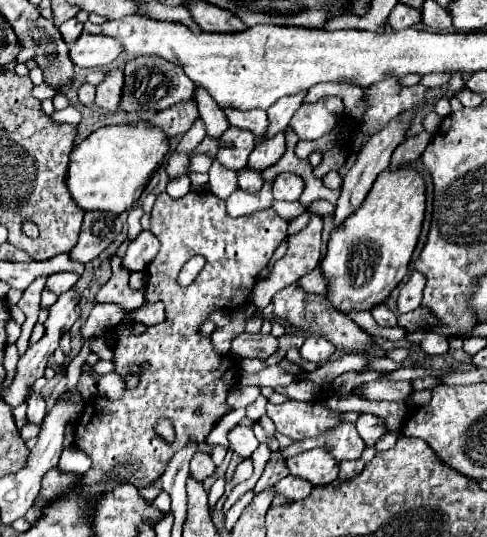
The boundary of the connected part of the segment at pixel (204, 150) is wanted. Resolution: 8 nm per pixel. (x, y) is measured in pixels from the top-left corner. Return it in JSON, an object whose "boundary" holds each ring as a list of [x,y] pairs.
{"boundary":[[[206,136],[206,138],[202,140],[200,148],[194,148],[194,152],[190,154],[190,158],[192,158],[192,156],[196,156],[196,154],[206,154],[208,158],[216,160],[216,152],[218,152],[218,144],[220,144],[220,138],[210,138],[210,136]]]}

